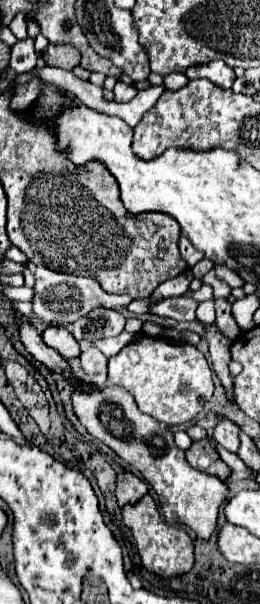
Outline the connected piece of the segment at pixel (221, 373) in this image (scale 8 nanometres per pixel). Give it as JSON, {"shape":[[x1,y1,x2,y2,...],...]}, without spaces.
{"shape":[[216,325,206,327,206,339,210,343,210,365,212,371,218,375,224,391,226,391,226,399,230,403,236,403,234,393,232,393,232,385,234,385,234,377,228,371,228,363,230,363,230,355,228,355,228,347,232,345,232,341,228,341,218,329]]}

